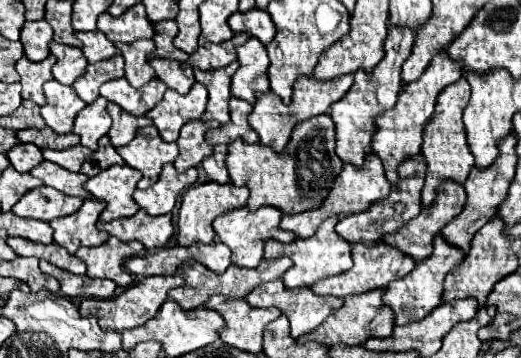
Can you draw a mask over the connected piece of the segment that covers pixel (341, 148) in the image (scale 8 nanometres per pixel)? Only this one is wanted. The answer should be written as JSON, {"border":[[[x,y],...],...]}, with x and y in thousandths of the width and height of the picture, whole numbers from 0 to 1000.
{"border":[[[747,73],[743,106],[735,123],[739,134],[735,168],[712,196],[712,207],[689,196],[681,207],[681,235],[670,246],[670,257],[635,296],[635,330],[647,363],[647,436],[655,436],[658,453],[685,458],[685,464],[701,453],[701,430],[716,385],[716,335],[724,313],[739,313],[739,302],[754,302],[754,291],[762,285],[762,263],[774,246],[770,184],[789,156],[793,112],[797,112],[797,89],[789,89],[785,78]]]}

